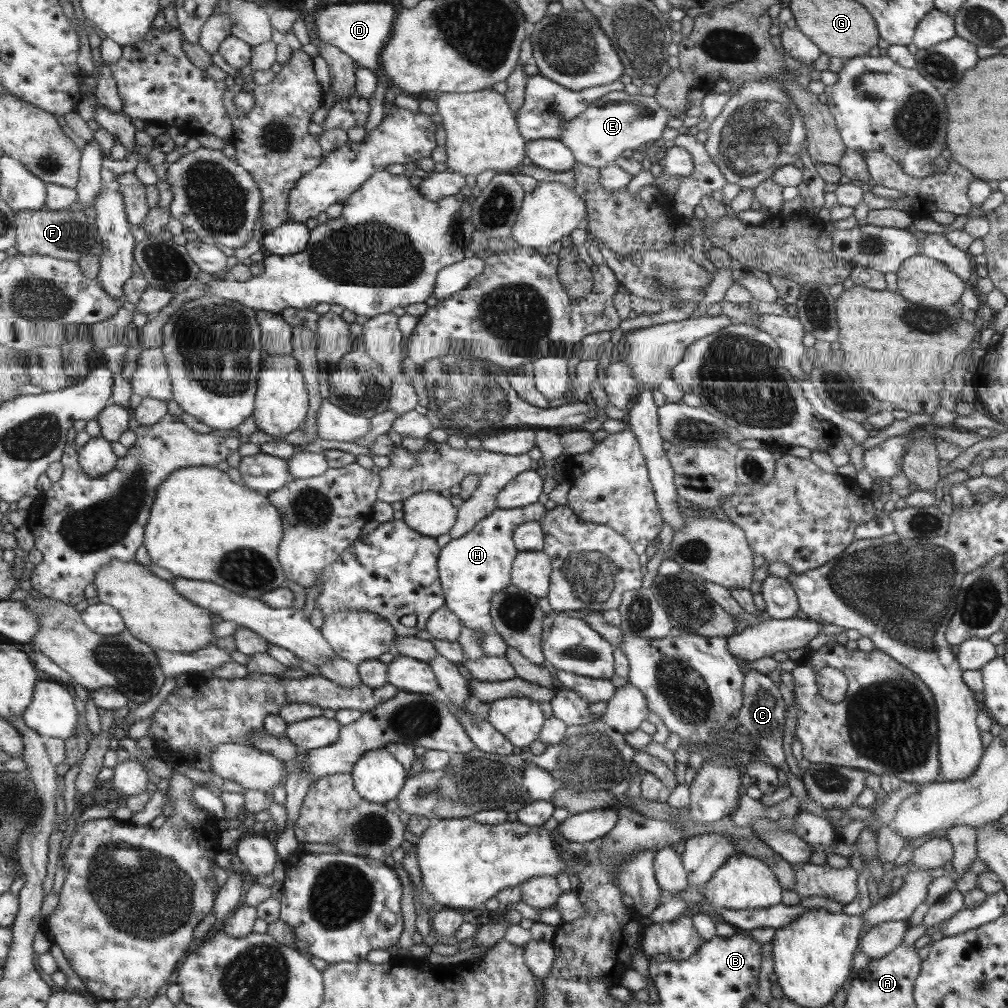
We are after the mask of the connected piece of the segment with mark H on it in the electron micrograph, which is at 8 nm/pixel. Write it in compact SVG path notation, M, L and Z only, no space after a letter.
M535 502L509 510L493 509L473 528L456 539L449 539L441 547L437 560L437 573L445 595L445 607L458 616L462 627L479 631L482 638L483 656L504 656L507 646L495 633L489 615L489 599L494 592L510 582L510 568L517 554L512 534L523 522L538 521L546 513L543 504Z

